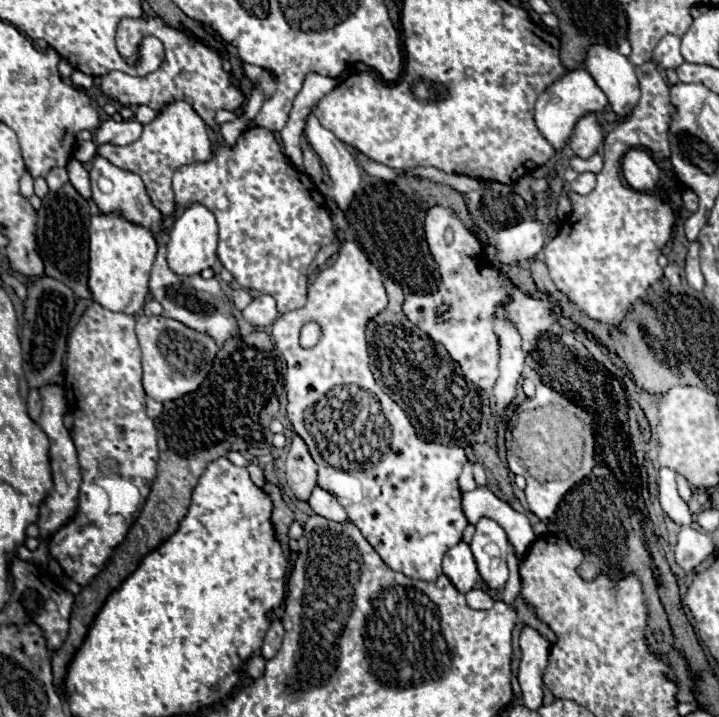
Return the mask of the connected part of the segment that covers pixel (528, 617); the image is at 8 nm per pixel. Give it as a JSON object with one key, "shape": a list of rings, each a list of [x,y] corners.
{"shape":[[[519,595],[516,597],[515,600],[515,608],[518,616],[518,622],[516,622],[516,625],[512,632],[513,656],[512,656],[512,664],[511,664],[511,670],[512,670],[511,686],[515,697],[520,697],[521,689],[517,680],[517,672],[521,658],[519,636],[520,636],[520,632],[522,631],[522,628],[526,625],[529,625],[532,628],[537,629],[538,632],[540,632],[540,634],[543,637],[547,637],[546,639],[551,644],[554,644],[556,642],[557,637],[546,624],[542,623],[540,620],[536,618],[532,608],[530,608],[530,606],[528,606],[526,603],[524,603],[524,601],[519,597]]]}

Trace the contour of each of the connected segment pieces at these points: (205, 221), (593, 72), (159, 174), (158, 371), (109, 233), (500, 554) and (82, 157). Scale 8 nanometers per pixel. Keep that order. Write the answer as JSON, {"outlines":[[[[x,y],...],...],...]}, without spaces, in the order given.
{"outlines":[[[[190,204],[184,214],[172,224],[172,234],[168,242],[168,266],[176,274],[200,274],[204,268],[210,268],[216,262],[216,244],[218,244],[218,226],[214,214],[204,204]]],[[[592,46],[586,54],[586,70],[606,94],[610,108],[620,116],[620,102],[638,102],[640,88],[634,64],[618,50]]],[[[184,100],[172,102],[164,112],[160,112],[150,124],[144,126],[142,136],[136,142],[132,142],[130,146],[102,144],[102,146],[98,146],[98,154],[104,156],[106,160],[110,160],[114,166],[138,174],[144,180],[144,186],[146,186],[146,192],[148,192],[152,204],[162,212],[162,216],[172,216],[176,212],[176,200],[174,200],[174,192],[172,192],[174,172],[182,166],[210,162],[214,158],[204,120]]],[[[138,316],[136,336],[142,350],[142,384],[146,394],[158,402],[176,400],[178,396],[196,392],[202,386],[202,380],[206,380],[218,352],[212,338],[166,316]]],[[[100,214],[92,218],[90,234],[90,276],[88,288],[92,300],[112,312],[138,314],[148,294],[148,278],[156,258],[156,240],[150,230],[122,220],[118,214]]],[[[482,518],[476,524],[476,534],[470,542],[470,548],[476,558],[482,582],[490,590],[502,592],[502,588],[508,580],[508,568],[506,568],[508,538],[506,538],[506,532],[494,520]]],[[[78,142],[74,158],[82,164],[90,164],[92,158],[96,156],[96,144],[94,142]]]]}

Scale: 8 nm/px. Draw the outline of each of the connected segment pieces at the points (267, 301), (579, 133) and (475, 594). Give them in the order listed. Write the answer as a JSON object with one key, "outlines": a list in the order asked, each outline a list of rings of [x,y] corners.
{"outlines":[[[[264,294],[264,296],[256,296],[252,300],[252,304],[242,310],[242,316],[254,326],[266,328],[266,326],[274,324],[274,320],[278,318],[278,308],[274,304],[274,298]]],[[[588,114],[582,120],[578,120],[574,134],[570,138],[570,148],[578,158],[588,160],[596,152],[600,152],[602,142],[604,142],[604,132],[594,114]]],[[[474,588],[466,594],[468,606],[475,610],[487,610],[489,608],[489,595],[480,588]]]]}

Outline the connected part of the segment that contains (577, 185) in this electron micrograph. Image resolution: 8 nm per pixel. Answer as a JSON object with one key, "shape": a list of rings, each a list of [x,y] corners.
{"shape":[[[590,172],[580,174],[570,186],[572,186],[572,190],[578,192],[578,194],[590,194],[590,192],[594,190],[594,186],[596,186],[596,176],[590,174]]]}

